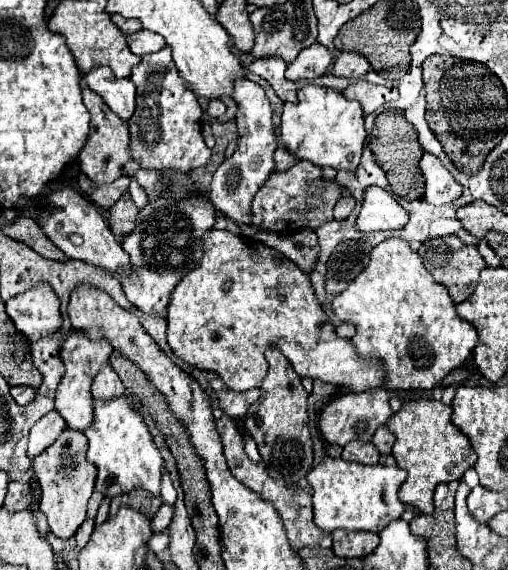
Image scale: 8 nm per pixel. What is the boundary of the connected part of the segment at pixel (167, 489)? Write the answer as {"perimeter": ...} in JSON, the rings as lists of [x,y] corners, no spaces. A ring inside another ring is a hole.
{"perimeter":[[[164,470],[164,476],[162,476],[162,494],[160,496],[162,496],[164,504],[174,506],[174,502],[176,502],[176,490],[174,490],[172,480],[170,480],[170,476],[168,476],[166,470]]]}

